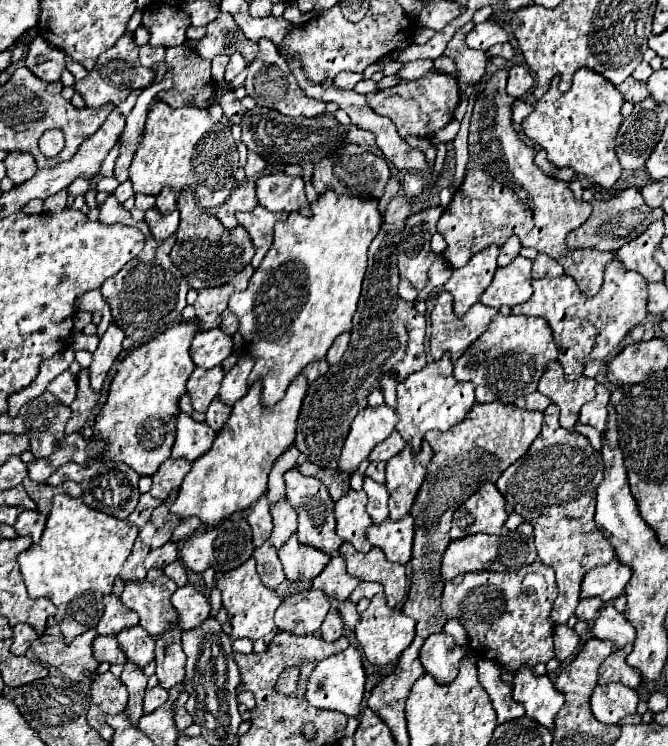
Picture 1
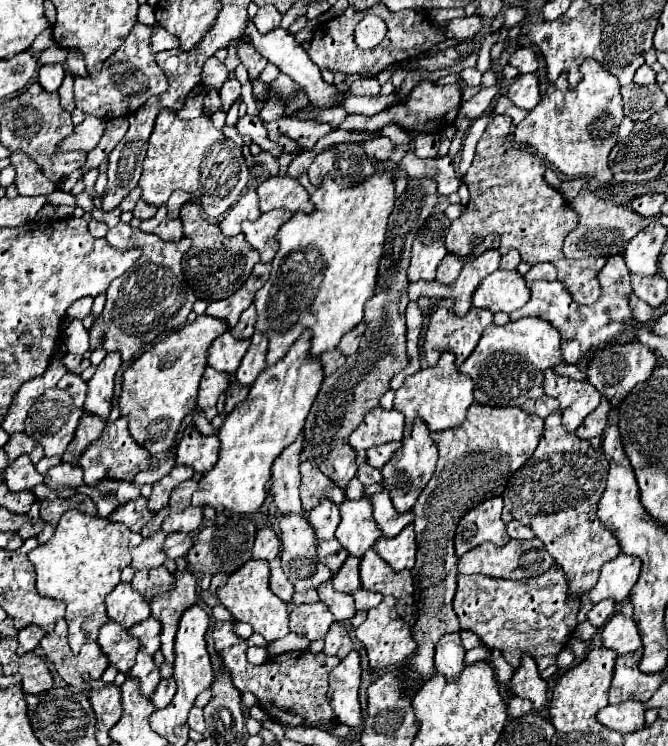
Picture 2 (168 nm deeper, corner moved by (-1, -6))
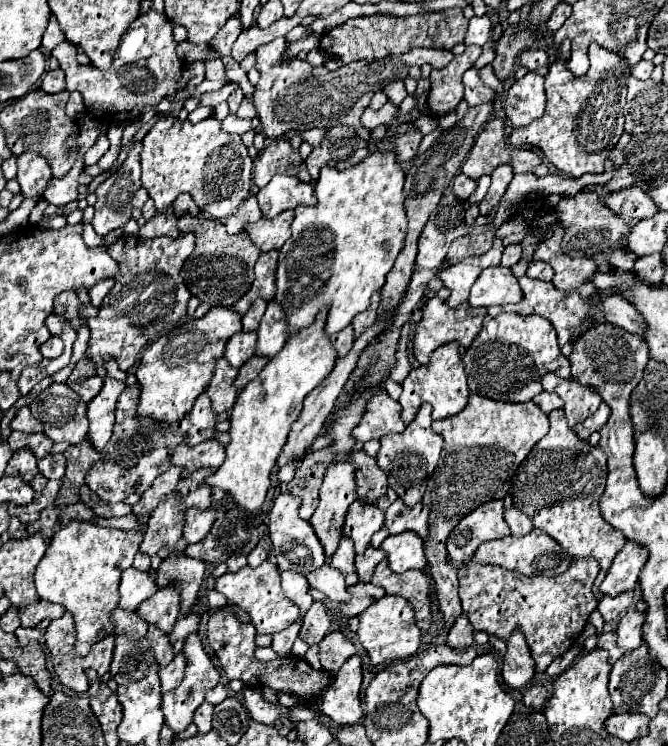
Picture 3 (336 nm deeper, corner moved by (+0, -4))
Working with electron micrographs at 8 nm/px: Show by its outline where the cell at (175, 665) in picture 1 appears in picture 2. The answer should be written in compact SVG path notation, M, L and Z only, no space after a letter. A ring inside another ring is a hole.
M189 571L175 573L177 583L175 591L169 595L161 595L151 603L151 615L161 623L161 653L167 665L173 665L173 641L179 625L181 613L197 603L197 577Z

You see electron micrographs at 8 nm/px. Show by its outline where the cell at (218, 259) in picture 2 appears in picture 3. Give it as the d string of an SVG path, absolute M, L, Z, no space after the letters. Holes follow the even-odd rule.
M182 215L178 219L178 231L196 235L196 247L180 271L192 295L210 305L232 307L240 297L248 293L254 281L254 263L262 251L250 241L246 231L238 235L228 235L220 221L192 215Z

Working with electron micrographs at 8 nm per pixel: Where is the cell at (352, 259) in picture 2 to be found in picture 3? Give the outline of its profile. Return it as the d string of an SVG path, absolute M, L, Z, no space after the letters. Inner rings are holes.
M374 151L374 153L370 153L370 157L366 157L366 161L360 161L358 165L352 165L350 169L342 169L342 171L332 169L332 167L328 167L328 165L322 167L320 179L318 179L316 191L314 191L318 203L316 203L314 207L296 207L296 209L294 209L294 211L296 211L296 217L294 217L294 221L292 221L292 237L284 243L284 247L280 249L280 257L278 257L276 297L274 297L274 301L278 301L278 303L284 307L286 315L288 315L290 333L296 333L298 329L310 325L310 323L314 321L316 313L320 311L320 307L324 307L324 305L330 305L330 313L328 313L328 321L326 321L326 329L324 329L328 335L338 333L340 329L344 329L346 325L350 325L352 319L354 319L358 313L362 313L362 311L366 311L366 309L370 307L370 297L372 297L372 293L376 293L378 289L382 289L388 271L392 269L394 259L398 257L398 253L400 253L400 249L402 249L402 245L404 245L406 223L408 223L408 221L406 221L406 209L404 209L404 199L406 199L406 195L404 195L404 179L406 179L406 175L404 175L400 163L396 161L394 151Z

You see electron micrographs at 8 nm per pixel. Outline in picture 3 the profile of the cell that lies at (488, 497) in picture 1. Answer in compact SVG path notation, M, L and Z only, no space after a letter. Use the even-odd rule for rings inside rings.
M488 501L482 507L468 513L450 533L446 549L452 561L468 561L480 543L490 539L502 539L510 535L510 527L504 521L502 501Z

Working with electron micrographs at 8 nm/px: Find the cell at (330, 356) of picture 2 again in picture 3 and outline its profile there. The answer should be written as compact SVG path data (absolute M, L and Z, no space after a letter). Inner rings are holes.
M352 325L344 327L340 333L336 333L336 335L330 337L330 341L334 343L334 347L338 349L338 357L344 357L344 355L352 349L354 339L356 339L356 337L354 337L354 327L352 327Z

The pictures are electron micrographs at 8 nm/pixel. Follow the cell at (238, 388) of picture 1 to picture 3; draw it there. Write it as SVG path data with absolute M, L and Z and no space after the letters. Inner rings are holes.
M274 301L268 303L268 309L260 321L258 327L258 347L256 347L256 355L264 355L268 359L272 359L288 341L290 333L288 333L288 325L286 325L286 313L282 313L282 309L278 309L278 305L274 305Z

